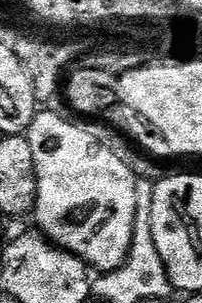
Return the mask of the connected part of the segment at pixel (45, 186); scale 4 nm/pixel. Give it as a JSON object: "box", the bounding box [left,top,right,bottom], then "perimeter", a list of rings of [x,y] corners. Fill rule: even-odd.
{"box":[29,110,138,272],"perimeter":[[[38,110],[35,121],[29,127],[30,136],[35,138],[37,152],[37,206],[31,212],[31,219],[37,222],[36,230],[51,243],[73,255],[79,256],[94,272],[113,271],[123,263],[129,255],[133,244],[133,229],[137,206],[135,205],[135,189],[138,176],[132,169],[123,165],[115,153],[111,153],[108,142],[96,139],[85,127],[77,123],[68,123],[61,115],[53,111]],[[86,207],[89,212],[82,219],[69,219],[76,211]]]}

